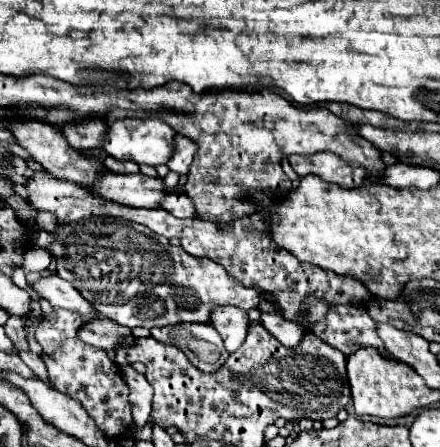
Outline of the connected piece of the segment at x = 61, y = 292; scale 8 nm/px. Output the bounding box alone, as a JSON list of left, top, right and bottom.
[29,276,91,314]

